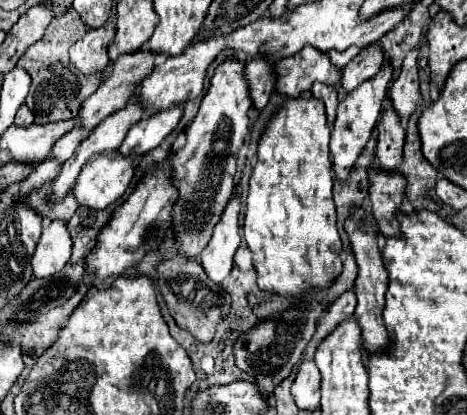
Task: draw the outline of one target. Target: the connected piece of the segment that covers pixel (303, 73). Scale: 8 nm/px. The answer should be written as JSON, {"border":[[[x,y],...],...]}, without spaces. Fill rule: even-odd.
{"border":[[[305,46],[297,54],[277,60],[273,70],[277,74],[275,90],[291,98],[299,98],[303,92],[311,90],[315,80],[333,86],[339,86],[341,80],[341,70],[313,46]]]}

